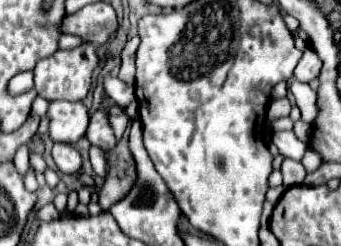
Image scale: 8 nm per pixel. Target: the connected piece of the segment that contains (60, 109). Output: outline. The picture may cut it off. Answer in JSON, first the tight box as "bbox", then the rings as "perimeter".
{"bbox":[48,101,88,145],"perimeter":[[[52,101],[48,107],[50,137],[58,143],[74,145],[86,135],[88,109],[82,101]]]}

